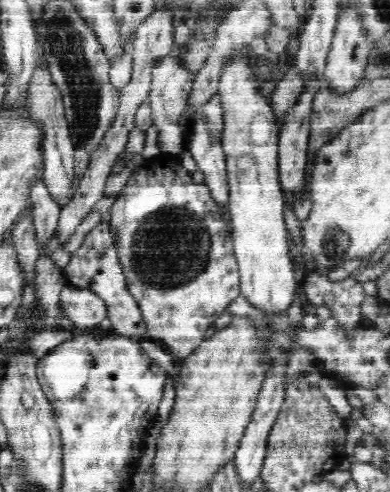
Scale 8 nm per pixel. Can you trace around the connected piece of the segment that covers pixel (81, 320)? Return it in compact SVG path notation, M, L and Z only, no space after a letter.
M66 284L61 289L59 301L76 331L96 328L107 317L107 303L93 291Z

